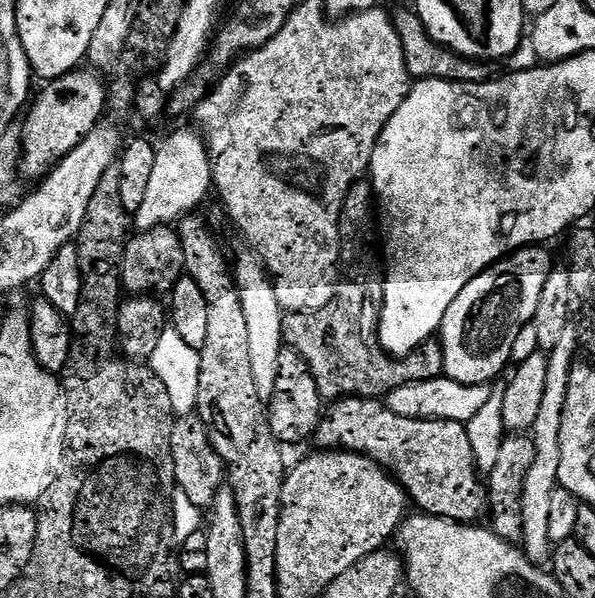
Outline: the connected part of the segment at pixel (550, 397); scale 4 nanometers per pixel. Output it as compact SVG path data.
M571 325L559 345L547 352L547 386L543 393L543 402L539 409L539 417L535 417L535 425L531 429L531 438L535 445L535 462L531 465L531 473L527 475L527 485L523 491L523 537L521 543L525 556L538 565L550 562L551 552L555 546L549 538L549 510L551 509L551 493L559 485L559 433L563 429L563 411L567 405L567 387L571 385L571 373L575 360L579 355L578 328Z

